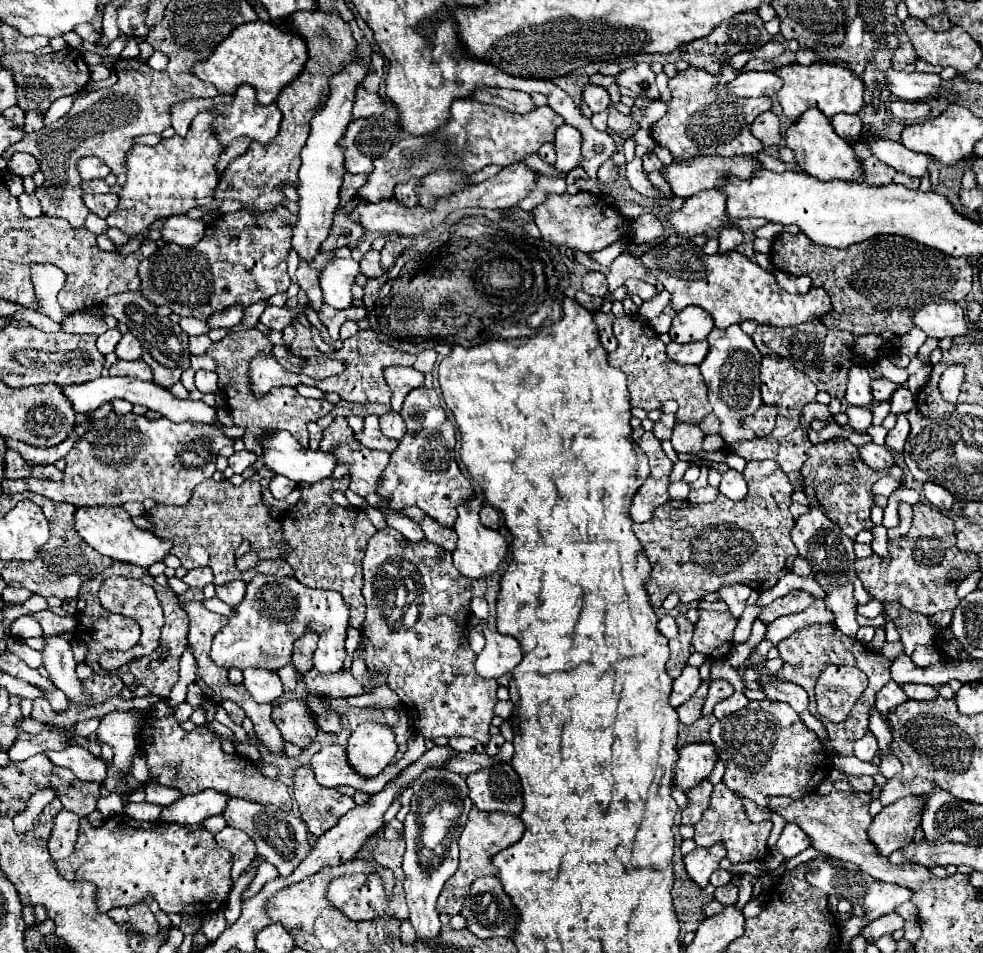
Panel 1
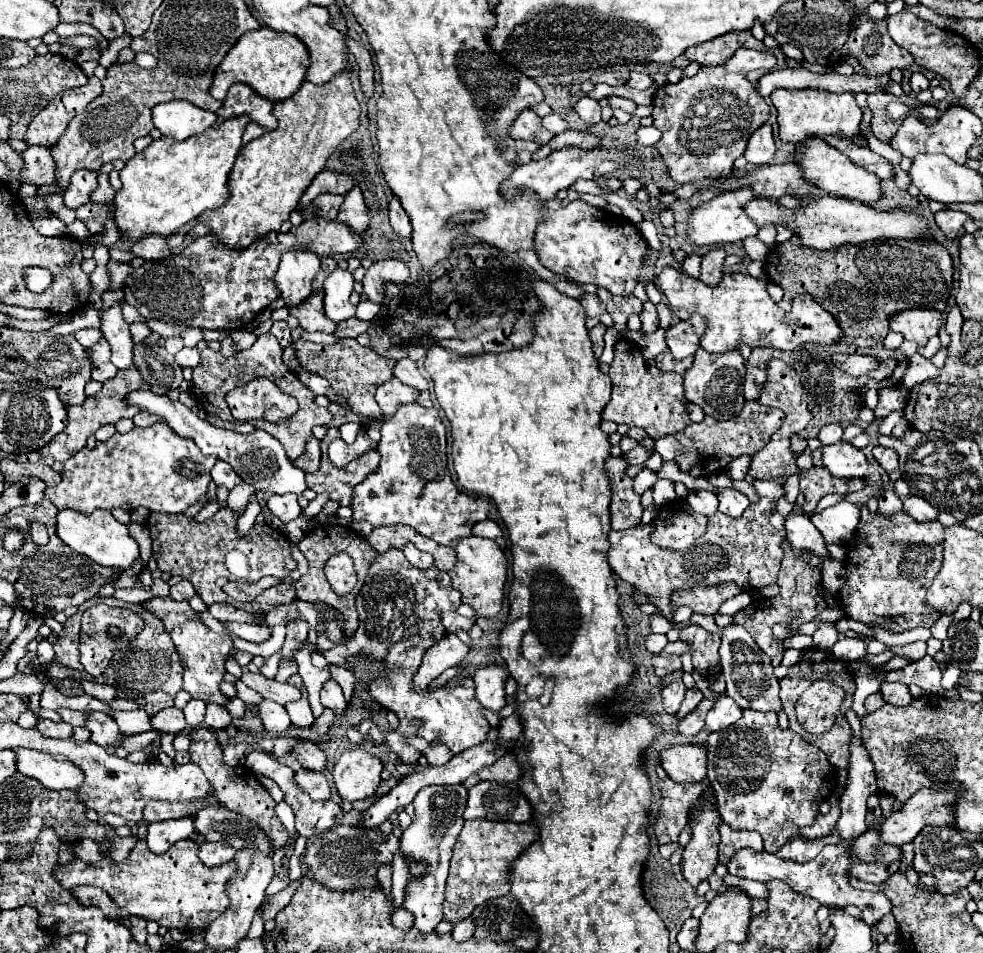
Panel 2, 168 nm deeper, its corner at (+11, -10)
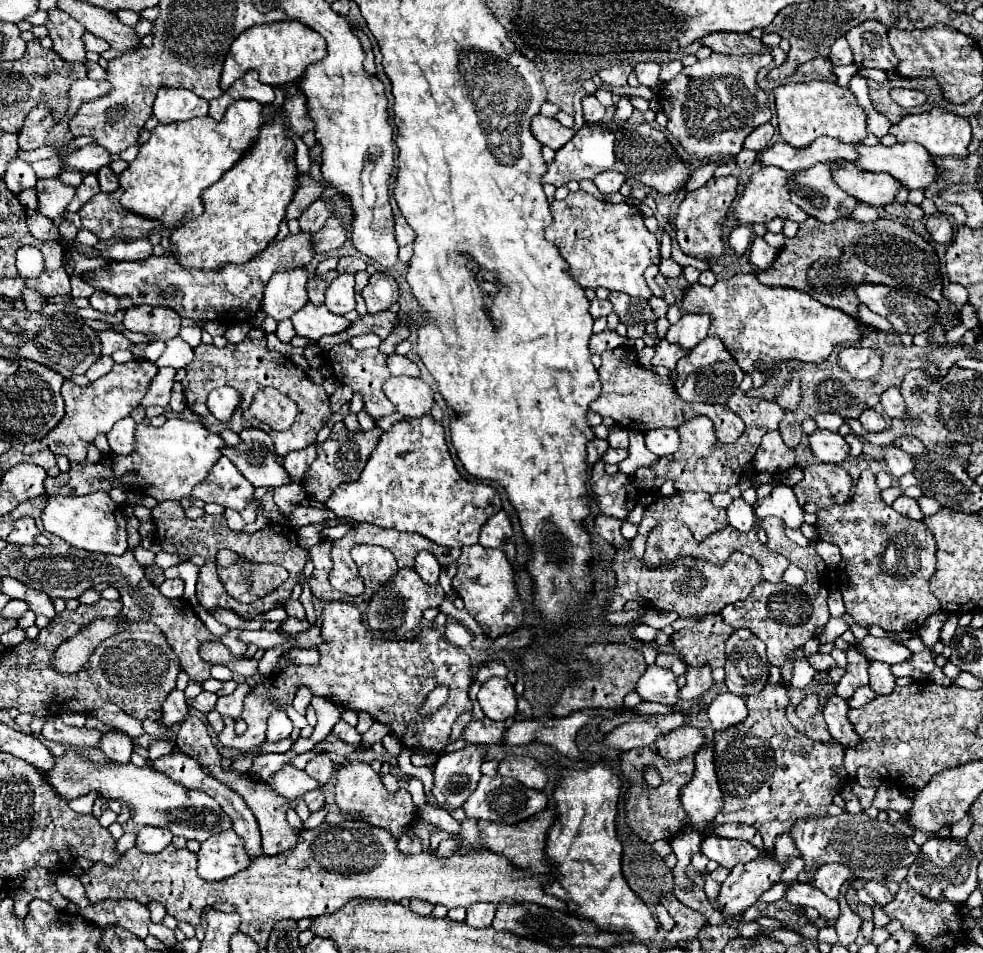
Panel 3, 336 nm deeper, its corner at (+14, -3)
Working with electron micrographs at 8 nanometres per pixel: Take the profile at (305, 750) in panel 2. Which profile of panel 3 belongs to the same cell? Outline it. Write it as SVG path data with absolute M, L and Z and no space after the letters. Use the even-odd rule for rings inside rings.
M318 754L318 756L306 766L306 772L308 772L312 778L316 778L320 784L328 784L328 782L332 780L332 776L334 776L334 770L336 770L336 766L334 766L334 762L332 762L326 754Z

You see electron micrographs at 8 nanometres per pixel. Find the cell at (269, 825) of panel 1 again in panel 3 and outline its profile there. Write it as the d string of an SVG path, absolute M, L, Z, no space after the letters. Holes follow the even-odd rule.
M68 750L64 756L54 758L54 768L40 770L40 774L64 802L86 796L90 792L96 792L104 800L118 800L132 812L132 822L136 826L168 828L174 836L184 836L186 840L198 842L204 842L212 834L220 834L230 828L228 814L224 814L222 806L214 798L200 790L184 788L166 774L154 770L150 764L144 768L134 764L100 764Z

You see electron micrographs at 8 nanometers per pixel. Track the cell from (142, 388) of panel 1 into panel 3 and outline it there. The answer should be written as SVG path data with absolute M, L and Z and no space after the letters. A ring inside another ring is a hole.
M242 442L236 448L224 448L224 456L252 486L276 488L290 482L288 472L276 462L274 454L270 454L268 448L258 442Z

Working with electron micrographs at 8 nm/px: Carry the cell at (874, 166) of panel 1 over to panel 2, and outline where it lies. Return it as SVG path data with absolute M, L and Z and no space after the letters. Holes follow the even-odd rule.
M893 179L881 181L881 191L883 191L883 199L871 205L875 209L917 209L919 205L919 201L911 197L907 191L899 189Z

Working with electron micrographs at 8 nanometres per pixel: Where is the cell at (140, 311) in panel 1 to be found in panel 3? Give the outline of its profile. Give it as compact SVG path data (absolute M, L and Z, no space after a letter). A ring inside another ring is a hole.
M160 368L158 374L154 376L154 380L150 382L150 388L142 400L142 406L162 406L166 408L170 402L170 394L172 394L172 384L174 384L174 370L168 368Z

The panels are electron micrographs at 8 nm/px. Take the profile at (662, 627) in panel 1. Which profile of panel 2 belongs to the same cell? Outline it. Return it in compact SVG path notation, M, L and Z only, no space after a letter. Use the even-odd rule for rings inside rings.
M649 635L647 641L645 641L645 647L651 651L651 653L661 653L667 645L667 637L665 635Z

